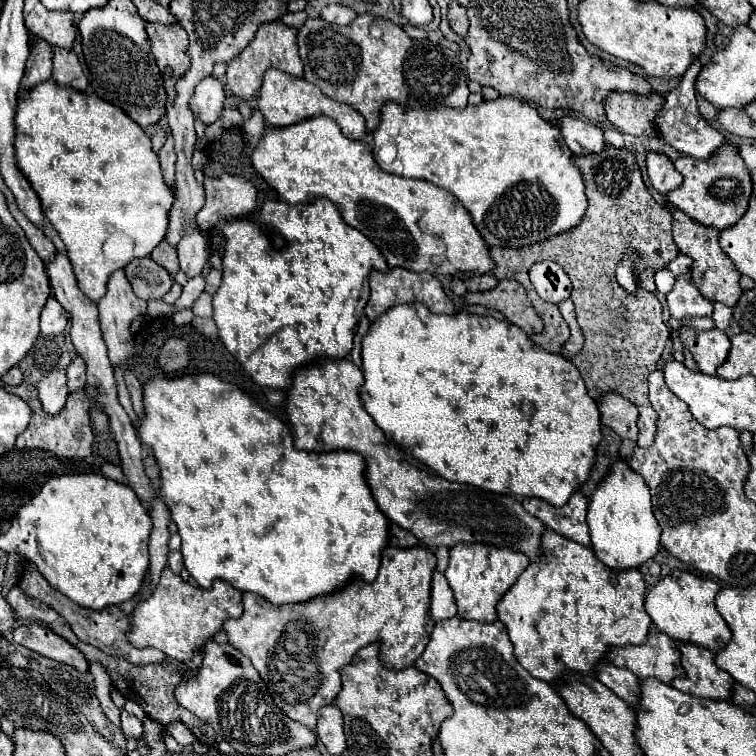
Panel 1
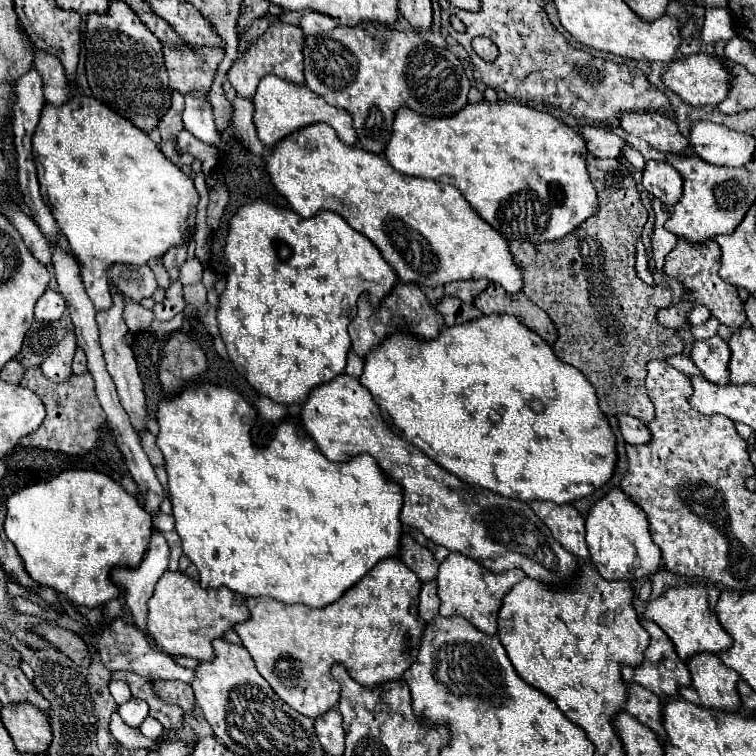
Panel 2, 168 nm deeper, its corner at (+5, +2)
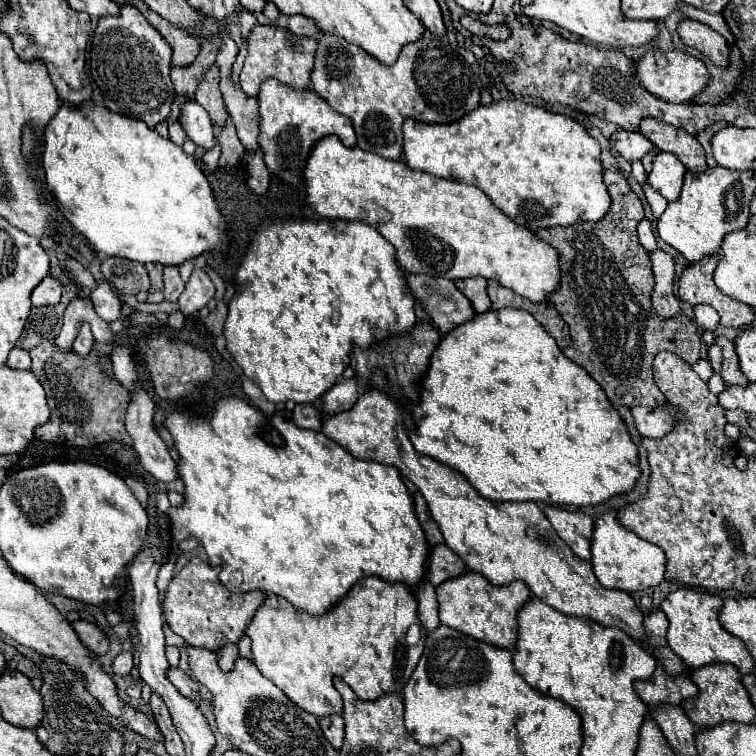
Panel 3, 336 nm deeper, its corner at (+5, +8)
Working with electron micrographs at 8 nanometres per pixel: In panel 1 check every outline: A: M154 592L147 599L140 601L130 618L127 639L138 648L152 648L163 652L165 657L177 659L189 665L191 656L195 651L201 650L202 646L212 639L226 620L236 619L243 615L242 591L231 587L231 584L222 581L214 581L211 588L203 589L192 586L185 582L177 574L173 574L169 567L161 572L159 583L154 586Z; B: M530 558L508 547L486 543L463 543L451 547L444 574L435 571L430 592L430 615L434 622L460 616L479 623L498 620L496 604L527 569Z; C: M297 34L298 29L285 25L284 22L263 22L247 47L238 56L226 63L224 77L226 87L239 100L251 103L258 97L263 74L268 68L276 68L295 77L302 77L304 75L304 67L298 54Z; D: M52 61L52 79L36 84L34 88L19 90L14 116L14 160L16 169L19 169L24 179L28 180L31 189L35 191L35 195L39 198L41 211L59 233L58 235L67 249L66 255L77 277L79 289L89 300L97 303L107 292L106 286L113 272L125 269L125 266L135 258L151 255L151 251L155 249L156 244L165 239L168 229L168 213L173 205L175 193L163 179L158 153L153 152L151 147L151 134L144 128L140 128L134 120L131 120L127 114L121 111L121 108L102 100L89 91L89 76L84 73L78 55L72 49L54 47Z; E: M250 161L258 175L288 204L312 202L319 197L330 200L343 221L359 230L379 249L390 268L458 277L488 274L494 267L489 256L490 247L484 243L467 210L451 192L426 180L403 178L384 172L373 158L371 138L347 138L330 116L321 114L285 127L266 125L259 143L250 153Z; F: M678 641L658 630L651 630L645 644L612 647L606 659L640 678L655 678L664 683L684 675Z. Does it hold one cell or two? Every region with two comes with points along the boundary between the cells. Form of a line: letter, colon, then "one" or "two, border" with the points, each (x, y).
A: one
B: two, border (444, 574), (452, 590), (458, 614)
C: one
D: two, border (52, 78), (61, 85), (88, 90)
E: one
F: one

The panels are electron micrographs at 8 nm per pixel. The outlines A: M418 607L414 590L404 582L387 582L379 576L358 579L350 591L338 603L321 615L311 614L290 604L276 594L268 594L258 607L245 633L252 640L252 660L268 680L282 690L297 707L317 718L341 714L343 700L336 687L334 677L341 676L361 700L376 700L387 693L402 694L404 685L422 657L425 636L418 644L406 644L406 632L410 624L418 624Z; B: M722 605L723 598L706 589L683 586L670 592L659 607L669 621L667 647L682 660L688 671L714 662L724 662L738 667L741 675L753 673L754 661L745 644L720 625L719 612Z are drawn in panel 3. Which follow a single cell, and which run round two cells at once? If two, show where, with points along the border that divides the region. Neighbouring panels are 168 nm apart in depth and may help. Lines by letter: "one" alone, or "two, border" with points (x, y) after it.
A: one
B: one

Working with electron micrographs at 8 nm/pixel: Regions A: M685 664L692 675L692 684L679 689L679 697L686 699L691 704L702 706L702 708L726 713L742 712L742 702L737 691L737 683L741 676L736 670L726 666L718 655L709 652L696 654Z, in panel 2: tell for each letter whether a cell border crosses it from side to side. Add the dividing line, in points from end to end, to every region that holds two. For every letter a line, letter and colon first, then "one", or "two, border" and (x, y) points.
A: one

